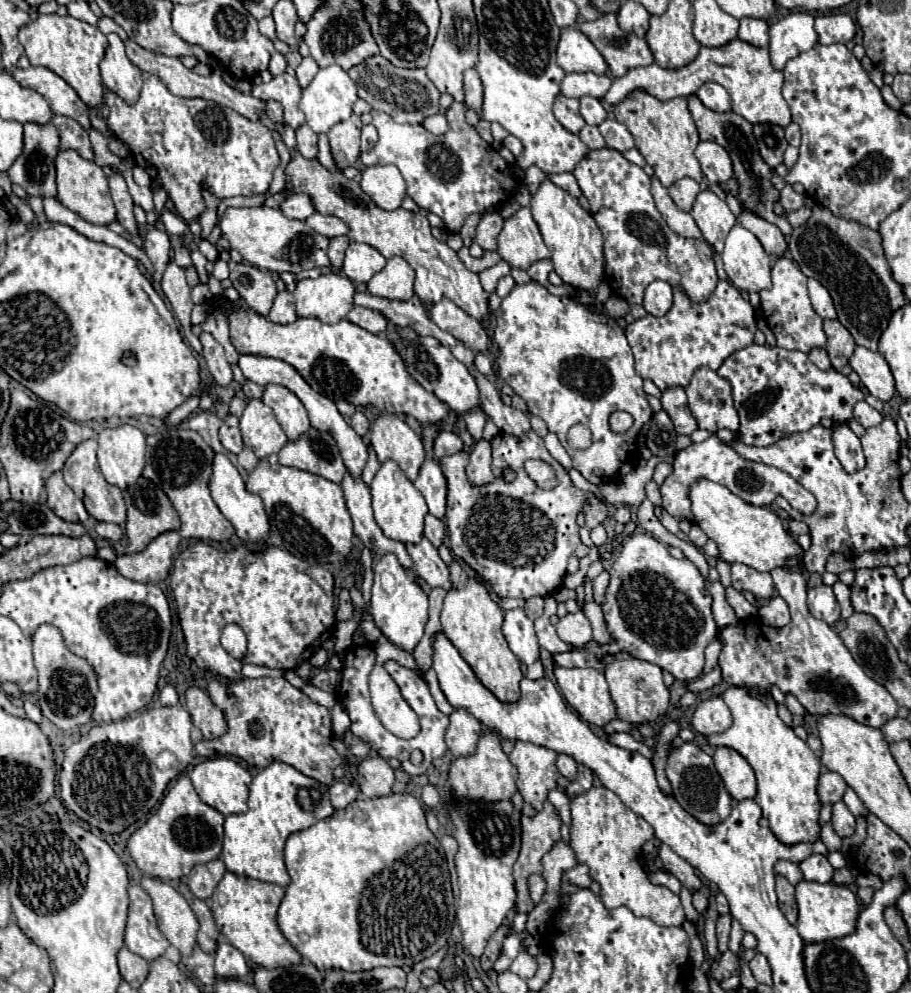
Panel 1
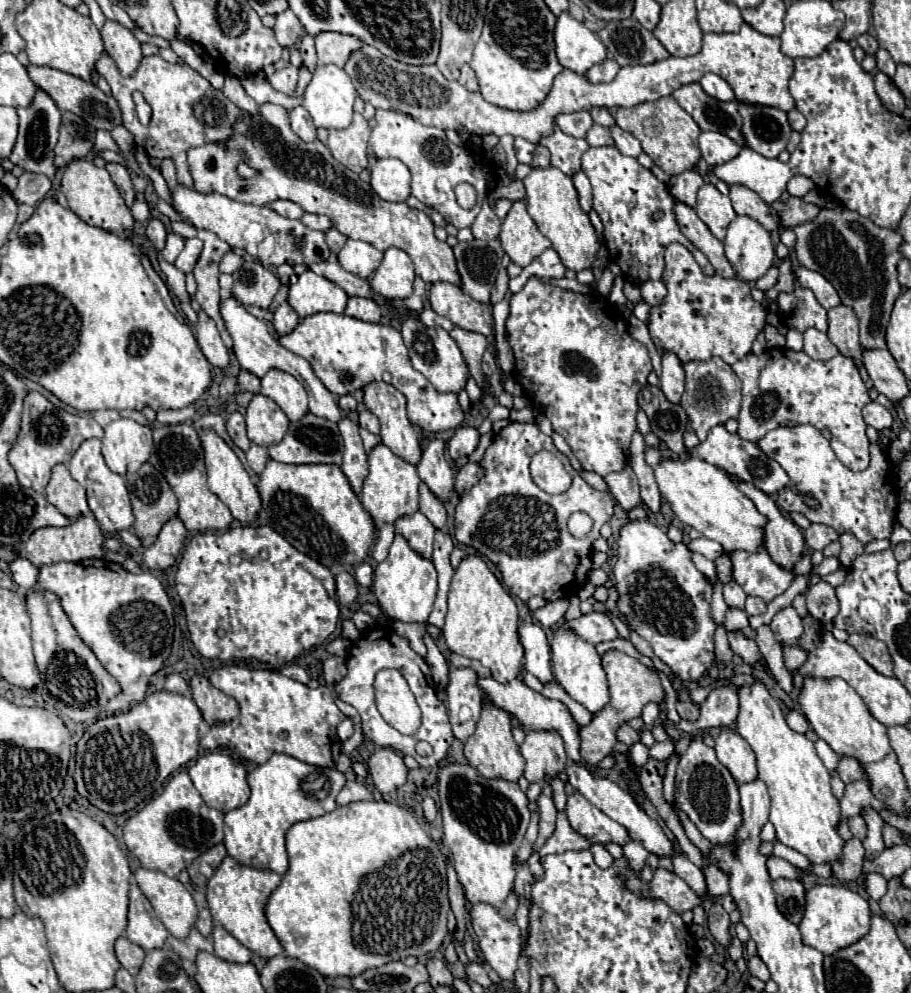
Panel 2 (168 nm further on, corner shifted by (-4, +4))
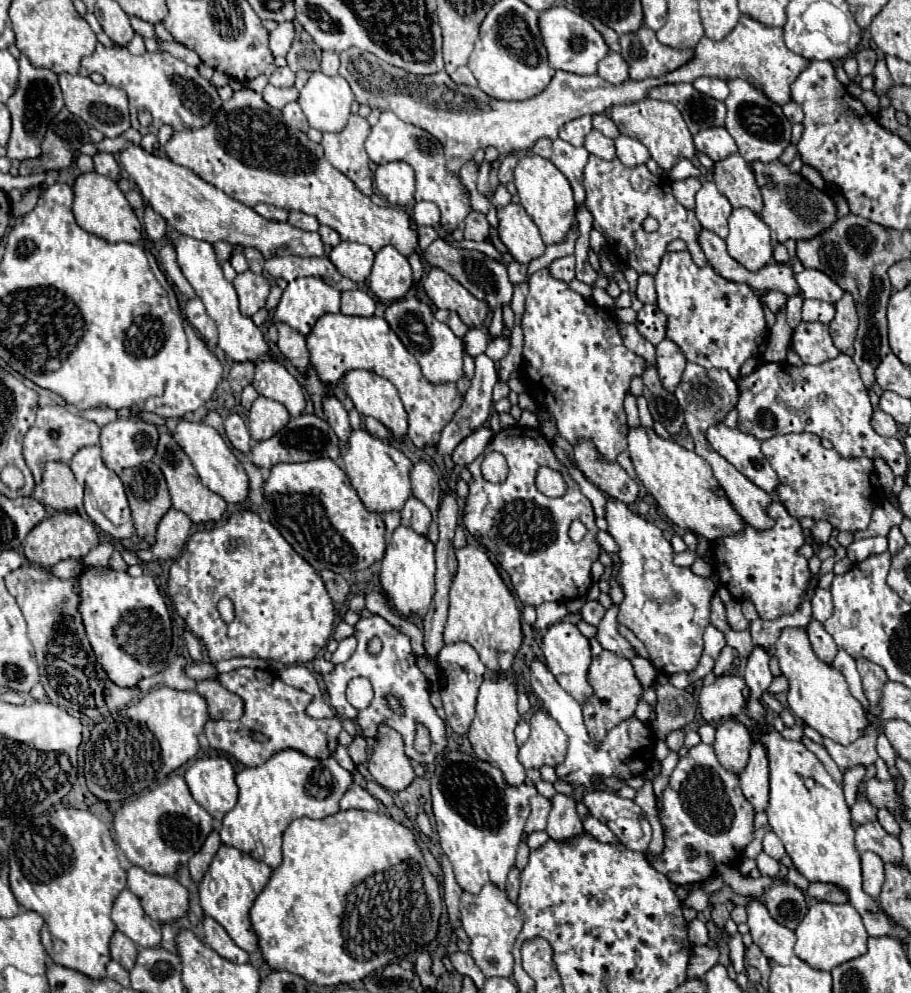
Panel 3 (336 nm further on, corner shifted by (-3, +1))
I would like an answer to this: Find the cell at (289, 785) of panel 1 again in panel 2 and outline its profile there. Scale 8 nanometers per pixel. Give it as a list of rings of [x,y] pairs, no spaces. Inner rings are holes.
[[[275,753],[267,763],[257,765],[247,775],[247,781],[251,787],[249,801],[225,813],[225,849],[235,861],[251,867],[259,867],[255,859],[263,853],[267,857],[267,869],[283,875],[289,869],[285,851],[287,829],[299,821],[331,813],[337,807],[335,797],[345,785],[345,775],[337,769],[313,767],[295,757]]]

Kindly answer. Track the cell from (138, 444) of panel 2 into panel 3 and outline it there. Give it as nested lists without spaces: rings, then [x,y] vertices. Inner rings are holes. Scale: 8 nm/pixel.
[[[116,418],[100,432],[104,464],[120,472],[152,460],[158,444],[158,426],[136,418]]]

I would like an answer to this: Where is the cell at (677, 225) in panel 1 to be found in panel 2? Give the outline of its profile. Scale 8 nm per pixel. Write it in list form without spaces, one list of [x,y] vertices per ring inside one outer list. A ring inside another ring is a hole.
[[[675,201],[675,217],[677,217],[677,223],[679,223],[679,229],[681,233],[697,247],[701,249],[707,259],[711,261],[711,265],[715,267],[717,275],[721,277],[733,277],[735,271],[731,269],[729,261],[725,259],[723,255],[723,243],[709,231],[709,227],[697,217],[695,209],[693,207],[687,207],[687,205],[681,205],[679,201]]]

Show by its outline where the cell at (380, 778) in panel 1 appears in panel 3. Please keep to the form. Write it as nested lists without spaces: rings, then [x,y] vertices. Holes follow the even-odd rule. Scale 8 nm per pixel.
[[[380,724],[376,734],[374,754],[368,764],[374,780],[390,792],[400,792],[416,778],[410,758],[404,754],[404,740],[388,724]]]

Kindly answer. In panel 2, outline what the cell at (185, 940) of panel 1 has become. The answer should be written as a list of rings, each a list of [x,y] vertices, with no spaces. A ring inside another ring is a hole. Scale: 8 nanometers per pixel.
[[[139,867],[135,879],[167,931],[177,939],[187,939],[197,921],[197,907],[191,893],[177,879],[161,871]]]

